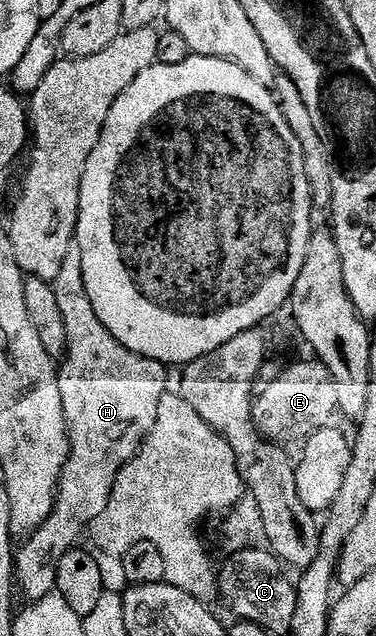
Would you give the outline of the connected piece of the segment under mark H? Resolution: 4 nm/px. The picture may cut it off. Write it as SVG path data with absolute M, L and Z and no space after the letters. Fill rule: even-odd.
M77 250L70 251L64 258L64 266L52 283L60 318L64 318L64 331L68 334L58 381L70 434L70 456L58 483L54 512L16 552L16 584L30 602L57 589L58 563L66 552L75 551L77 544L74 543L85 537L90 523L104 514L118 471L138 455L140 445L154 429L160 398L168 392L167 365L137 356L116 342L104 322L96 318L84 286L82 256Z

